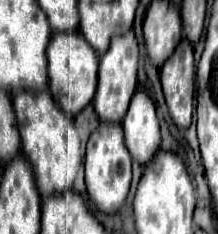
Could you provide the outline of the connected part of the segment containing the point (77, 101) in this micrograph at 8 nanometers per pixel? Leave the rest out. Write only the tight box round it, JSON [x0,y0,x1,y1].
[48,30,98,116]

